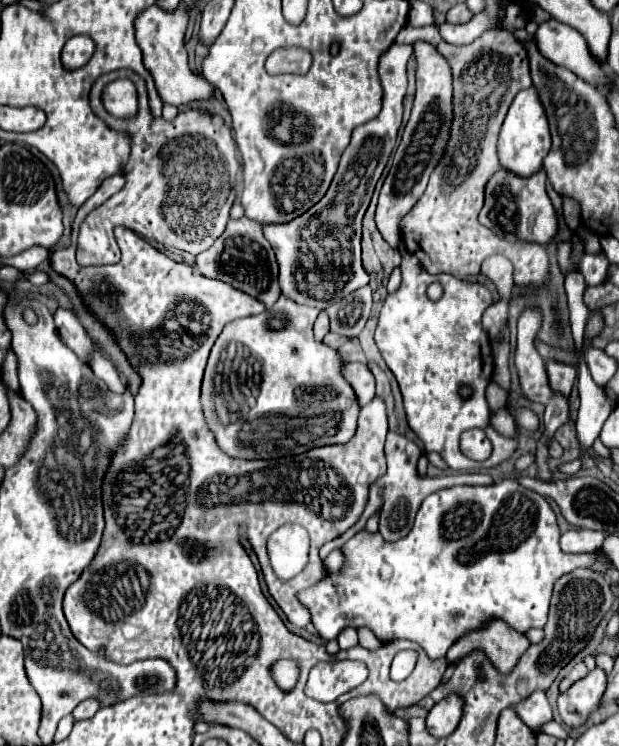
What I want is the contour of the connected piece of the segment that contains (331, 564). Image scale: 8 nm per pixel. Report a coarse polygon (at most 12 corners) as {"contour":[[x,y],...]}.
{"contour":[[332,551],[323,561],[328,573],[340,571],[342,553]]}

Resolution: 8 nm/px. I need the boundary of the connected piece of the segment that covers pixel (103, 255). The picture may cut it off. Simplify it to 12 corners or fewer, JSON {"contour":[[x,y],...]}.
{"contour":[[144,79],[124,187],[80,225],[78,263],[118,263],[116,225],[192,255],[226,229],[240,163],[220,115],[154,119]]}

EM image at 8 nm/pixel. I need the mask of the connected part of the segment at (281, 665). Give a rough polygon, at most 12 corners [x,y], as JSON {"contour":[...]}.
{"contour":[[292,659],[272,665],[272,679],[282,691],[292,691],[300,667]]}

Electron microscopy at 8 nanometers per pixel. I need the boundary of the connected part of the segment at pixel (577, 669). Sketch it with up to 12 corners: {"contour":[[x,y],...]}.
{"contour":[[584,663],[574,669],[560,681],[560,693],[564,693],[572,683],[588,673]]}

